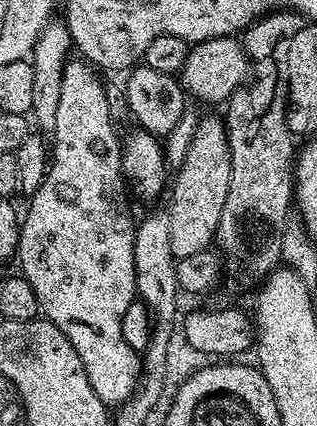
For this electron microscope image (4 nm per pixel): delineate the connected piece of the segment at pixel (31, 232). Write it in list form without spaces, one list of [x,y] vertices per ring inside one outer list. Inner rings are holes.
[[[69,60],[65,65],[62,87],[60,89],[59,108],[56,109],[55,130],[51,135],[49,171],[45,175],[41,187],[28,199],[29,211],[26,214],[24,211],[23,217],[20,219],[21,235],[17,241],[16,257],[18,259],[21,258],[20,273],[27,280],[27,284],[31,284],[31,288],[35,288],[35,296],[37,297],[40,313],[48,321],[54,322],[59,328],[59,332],[63,332],[63,336],[67,336],[67,340],[71,340],[71,348],[75,348],[75,352],[79,352],[79,360],[83,360],[83,372],[87,372],[87,380],[91,380],[91,388],[95,392],[95,396],[99,396],[99,400],[103,400],[106,407],[119,408],[135,393],[137,384],[141,381],[142,355],[138,351],[136,354],[133,351],[132,344],[125,339],[125,326],[121,323],[121,317],[128,312],[133,298],[135,302],[135,299],[138,297],[135,252],[133,251],[137,232],[135,229],[135,217],[133,218],[132,212],[129,211],[129,198],[131,199],[131,194],[127,189],[127,179],[122,170],[123,142],[120,137],[117,139],[118,127],[113,122],[108,111],[107,92],[105,91],[106,83],[103,79],[101,80],[102,75],[94,67],[90,66],[88,62],[84,60],[76,61]]]

